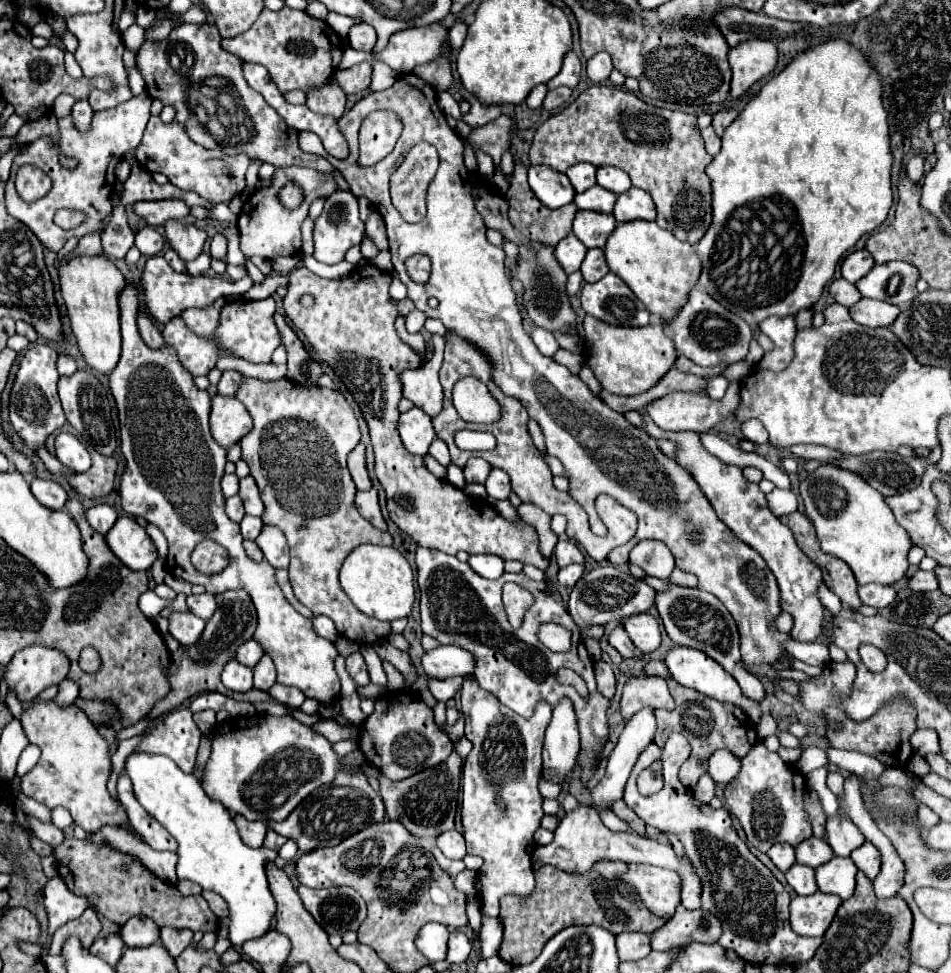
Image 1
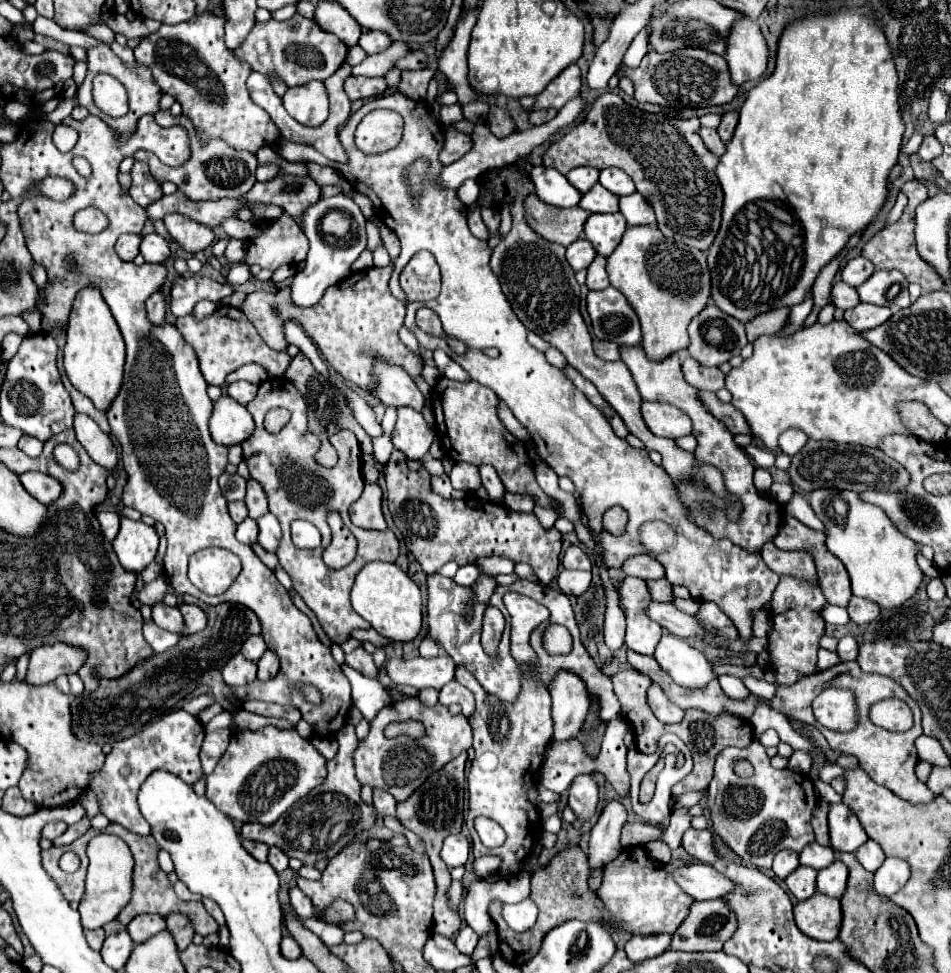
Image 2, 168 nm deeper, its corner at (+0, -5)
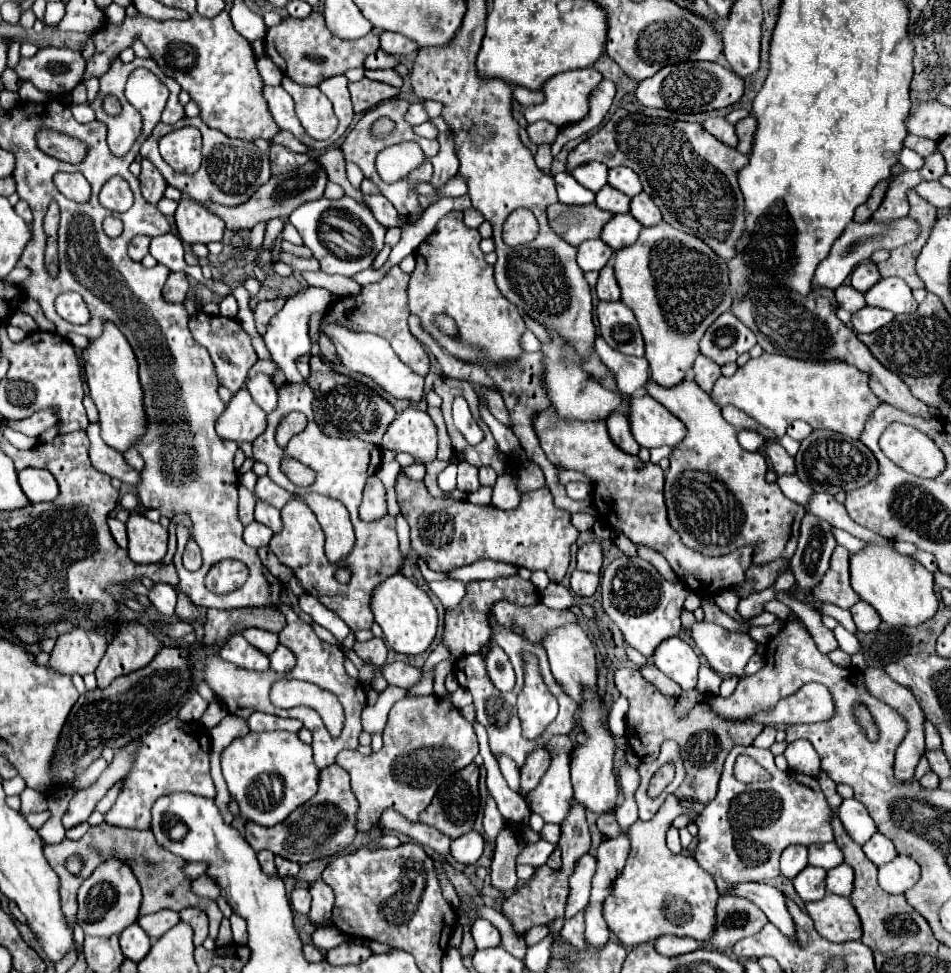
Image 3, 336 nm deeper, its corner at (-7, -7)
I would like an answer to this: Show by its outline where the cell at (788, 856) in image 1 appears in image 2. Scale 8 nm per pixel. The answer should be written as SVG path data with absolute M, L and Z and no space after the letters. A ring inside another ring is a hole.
M781 850L775 860L773 860L773 872L777 878L787 878L797 866L799 866L799 854L797 852L791 852L791 850Z

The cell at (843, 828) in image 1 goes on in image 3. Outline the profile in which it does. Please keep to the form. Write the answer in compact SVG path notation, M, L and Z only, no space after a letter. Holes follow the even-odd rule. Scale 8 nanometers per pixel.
M848 798L840 804L838 808L838 818L842 820L844 828L848 830L848 834L854 838L854 842L864 844L872 838L872 834L876 832L876 824L870 818L868 810L864 804L860 804L854 798Z

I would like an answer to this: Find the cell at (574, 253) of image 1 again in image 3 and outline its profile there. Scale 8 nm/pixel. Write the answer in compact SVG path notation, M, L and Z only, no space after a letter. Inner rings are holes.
M600 238L584 240L578 246L578 266L584 272L602 270L610 258L612 258L612 248L608 244L604 244Z

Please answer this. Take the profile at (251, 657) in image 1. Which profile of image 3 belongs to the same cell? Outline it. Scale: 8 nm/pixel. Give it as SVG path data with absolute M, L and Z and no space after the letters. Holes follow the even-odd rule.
M246 628L242 632L242 636L252 646L256 646L258 650L262 650L264 654L272 654L276 650L276 646L278 646L278 634L268 632L268 630L262 630L262 628Z

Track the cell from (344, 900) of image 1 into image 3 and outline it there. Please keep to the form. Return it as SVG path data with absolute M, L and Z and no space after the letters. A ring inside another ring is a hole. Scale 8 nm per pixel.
M296 886L294 892L292 892L292 896L290 896L290 902L292 902L292 908L296 912L308 914L308 910L310 910L310 890Z

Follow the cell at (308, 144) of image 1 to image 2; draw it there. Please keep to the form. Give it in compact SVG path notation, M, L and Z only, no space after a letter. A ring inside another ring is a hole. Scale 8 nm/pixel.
M401 92L385 94L375 100L365 102L357 112L351 114L339 140L349 154L347 164L327 162L323 154L313 154L313 148L307 144L281 140L277 152L295 164L323 164L333 166L343 178L347 178L359 194L365 194L373 200L375 216L383 220L399 238L401 252L393 260L393 274L389 280L391 294L397 300L407 304L405 326L413 330L419 344L427 350L441 348L445 350L473 380L491 388L499 400L503 400L513 416L529 430L537 452L541 458L555 470L557 476L567 476L573 480L575 490L581 494L583 512L587 516L587 528L601 544L603 558L609 570L621 570L623 562L629 556L643 552L663 562L667 570L667 580L671 584L681 584L691 592L693 600L711 600L715 602L737 626L739 638L753 638L753 612L763 610L772 600L773 590L779 583L779 576L769 570L759 552L747 552L733 544L729 538L715 538L705 528L697 526L691 518L687 504L679 500L679 492L667 472L653 464L645 448L633 448L627 440L619 438L609 420L601 414L599 408L589 404L589 400L571 384L563 370L547 364L545 356L527 342L527 330L521 320L511 310L497 276L493 274L489 260L491 248L483 240L475 238L467 226L467 208L459 200L457 190L439 186L439 174L443 164L439 162L439 152L445 144L443 126L437 120L431 120L431 112L423 102L411 100ZM375 108L389 108L403 116L407 134L397 148L379 154L365 156L357 150L354 134L363 114L369 114ZM415 158L427 158L431 162L431 172L419 204L413 204L407 188L403 186L403 170ZM419 250L429 250L443 276L441 294L429 302L407 302L405 292L399 286L399 272ZM427 306L435 310L441 318L443 332L449 338L461 340L469 350L465 354L455 354L443 336L431 336L415 324L415 312ZM485 348L497 348L499 356L489 358L483 354ZM609 506L623 506L629 512L629 524L625 536L611 536L601 526L601 516Z

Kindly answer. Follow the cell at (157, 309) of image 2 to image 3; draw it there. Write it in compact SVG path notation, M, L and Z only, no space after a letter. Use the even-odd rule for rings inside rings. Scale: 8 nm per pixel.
M170 272L162 294L164 294L164 298L166 298L168 302L184 302L188 290L190 290L188 276L186 276L184 272Z

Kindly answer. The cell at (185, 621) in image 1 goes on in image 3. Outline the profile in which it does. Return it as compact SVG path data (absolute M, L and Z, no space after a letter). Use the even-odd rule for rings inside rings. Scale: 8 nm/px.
M154 584L152 590L148 592L150 602L154 604L154 608L170 618L174 614L174 606L176 606L176 590L170 584Z

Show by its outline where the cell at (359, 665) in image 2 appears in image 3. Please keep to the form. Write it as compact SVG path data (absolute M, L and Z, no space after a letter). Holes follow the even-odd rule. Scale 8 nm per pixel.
M372 638L368 642L354 642L354 652L364 660L364 662L374 662L376 666L382 666L386 662L388 648L382 638Z

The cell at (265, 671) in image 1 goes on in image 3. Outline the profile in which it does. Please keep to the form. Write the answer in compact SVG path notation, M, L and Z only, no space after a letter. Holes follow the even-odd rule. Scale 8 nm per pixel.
M278 644L278 648L270 654L270 666L280 672L280 674L288 674L294 666L296 666L296 658L294 652L290 652L288 646Z

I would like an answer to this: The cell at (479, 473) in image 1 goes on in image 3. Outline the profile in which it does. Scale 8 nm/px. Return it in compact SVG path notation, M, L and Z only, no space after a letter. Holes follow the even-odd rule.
M462 462L458 464L458 488L466 494L470 492L476 492L480 488L480 482L478 482L478 468L474 468L472 464L468 462Z

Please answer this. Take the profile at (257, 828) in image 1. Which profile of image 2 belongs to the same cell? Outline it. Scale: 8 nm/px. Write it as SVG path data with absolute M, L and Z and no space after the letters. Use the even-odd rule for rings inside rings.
M243 840L243 846L253 858L257 858L259 862L267 862L267 850L269 850L267 844L255 842L255 840Z

